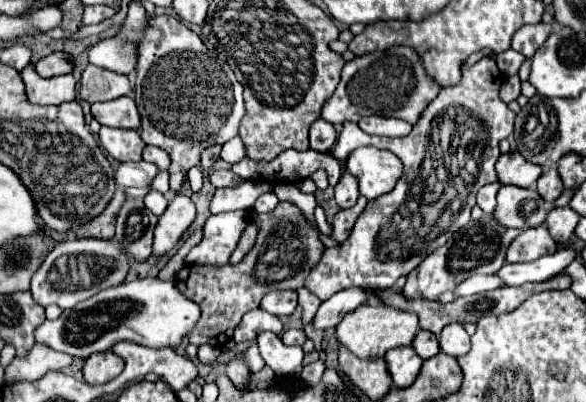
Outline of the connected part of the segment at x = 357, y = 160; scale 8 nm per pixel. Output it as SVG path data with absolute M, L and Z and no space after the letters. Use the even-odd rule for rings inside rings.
M359 147L347 157L347 171L359 181L359 193L367 199L375 199L389 193L403 173L403 165L397 155L381 151L377 147Z

